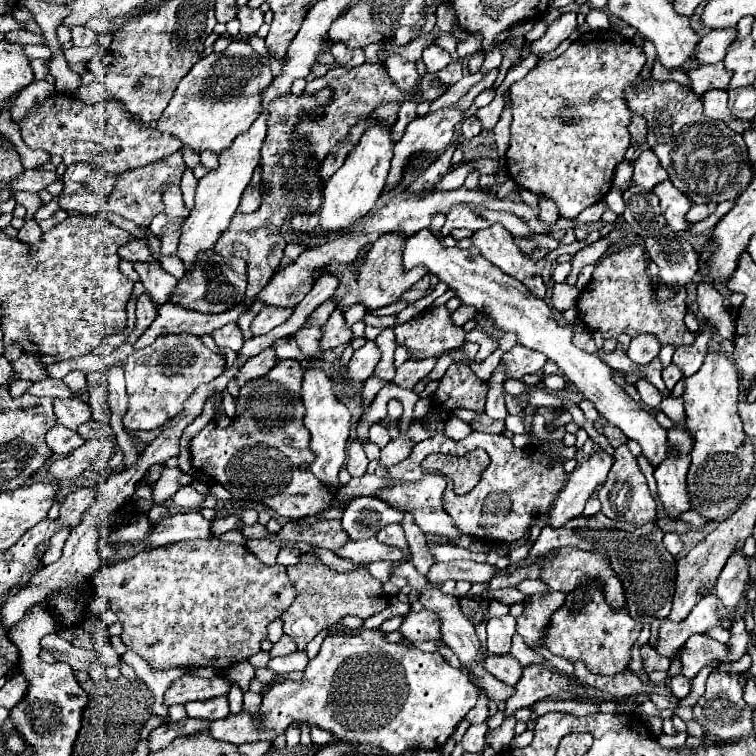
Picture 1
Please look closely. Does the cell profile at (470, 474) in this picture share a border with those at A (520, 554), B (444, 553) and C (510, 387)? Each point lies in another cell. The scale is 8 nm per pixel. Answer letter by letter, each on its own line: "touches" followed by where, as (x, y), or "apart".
A: apart
B: apart
C: apart

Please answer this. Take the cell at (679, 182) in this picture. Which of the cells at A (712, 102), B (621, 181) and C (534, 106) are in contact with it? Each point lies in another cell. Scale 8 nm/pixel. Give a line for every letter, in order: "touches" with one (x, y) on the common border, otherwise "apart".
A: touches (719, 119)
B: apart
C: touches (623, 95)

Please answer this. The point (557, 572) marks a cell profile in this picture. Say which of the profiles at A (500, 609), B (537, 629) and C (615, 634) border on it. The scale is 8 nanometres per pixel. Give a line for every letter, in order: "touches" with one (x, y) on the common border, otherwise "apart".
A: apart
B: touches (559, 591)
C: touches (603, 594)

